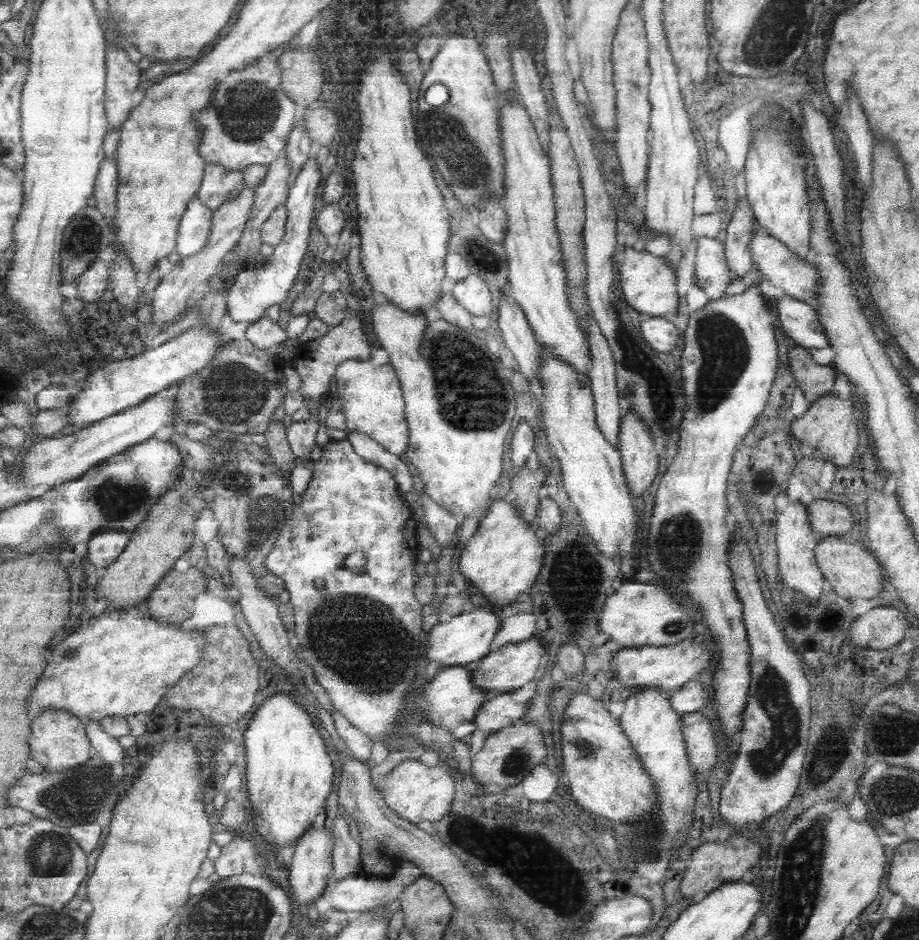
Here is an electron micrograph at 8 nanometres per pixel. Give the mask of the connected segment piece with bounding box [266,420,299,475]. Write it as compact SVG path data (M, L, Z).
M273 421L266 434L268 440L267 450L272 460L282 470L290 470L290 475L297 467L299 458L295 455L293 446L289 441L290 428L281 421Z

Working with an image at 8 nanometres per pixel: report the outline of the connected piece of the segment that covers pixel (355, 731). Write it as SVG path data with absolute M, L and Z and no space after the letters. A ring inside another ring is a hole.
M335 708L332 712L335 719L335 727L339 736L345 741L350 750L350 754L368 764L372 756L372 748L374 748L375 740L366 734L362 729L359 729L346 715L343 715Z

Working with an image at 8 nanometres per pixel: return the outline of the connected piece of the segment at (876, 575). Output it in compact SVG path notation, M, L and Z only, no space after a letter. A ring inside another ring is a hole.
M840 536L820 539L813 548L820 572L834 592L845 600L853 598L873 599L886 582L882 566L873 553L858 543L849 543Z

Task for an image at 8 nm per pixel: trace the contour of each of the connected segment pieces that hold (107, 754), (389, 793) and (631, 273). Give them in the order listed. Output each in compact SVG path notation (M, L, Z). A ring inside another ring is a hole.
M90 720L86 726L96 757L106 761L110 767L117 762L127 763L126 751L120 745L120 740L104 730L101 720Z
M420 760L404 761L385 779L381 787L382 793L392 810L405 820L417 825L424 821L439 821L447 814L451 815L452 802L456 798L456 780L442 764L436 768L430 768Z
M633 247L626 248L618 272L623 300L636 312L664 318L678 312L678 276L663 256L652 256Z

